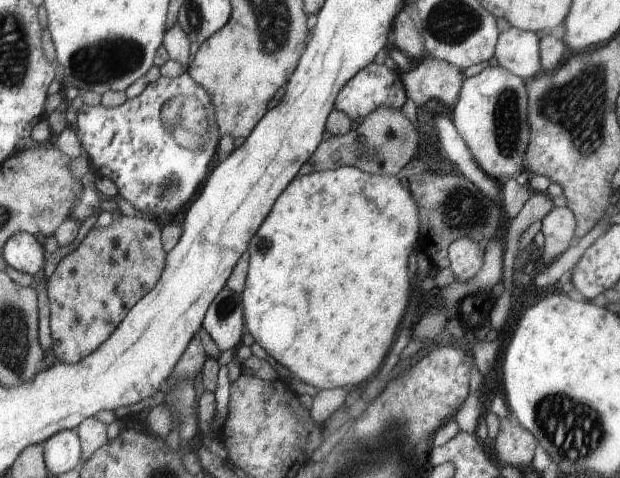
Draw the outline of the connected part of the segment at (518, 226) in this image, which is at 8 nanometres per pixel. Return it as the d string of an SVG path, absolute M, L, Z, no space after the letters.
M532 190L530 198L522 205L520 212L508 222L503 252L504 274L510 276L514 270L520 236L530 224L542 220L554 208L552 200L547 191Z

